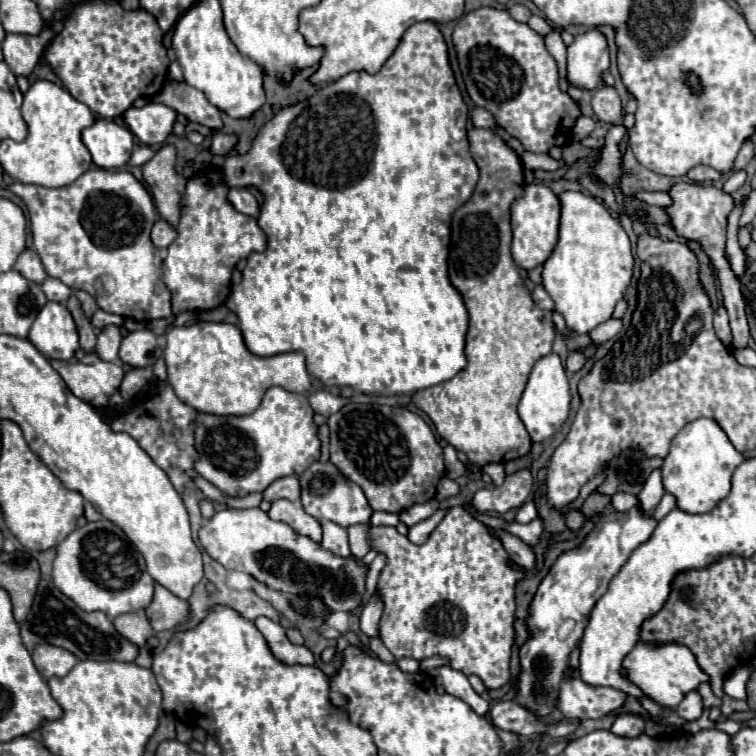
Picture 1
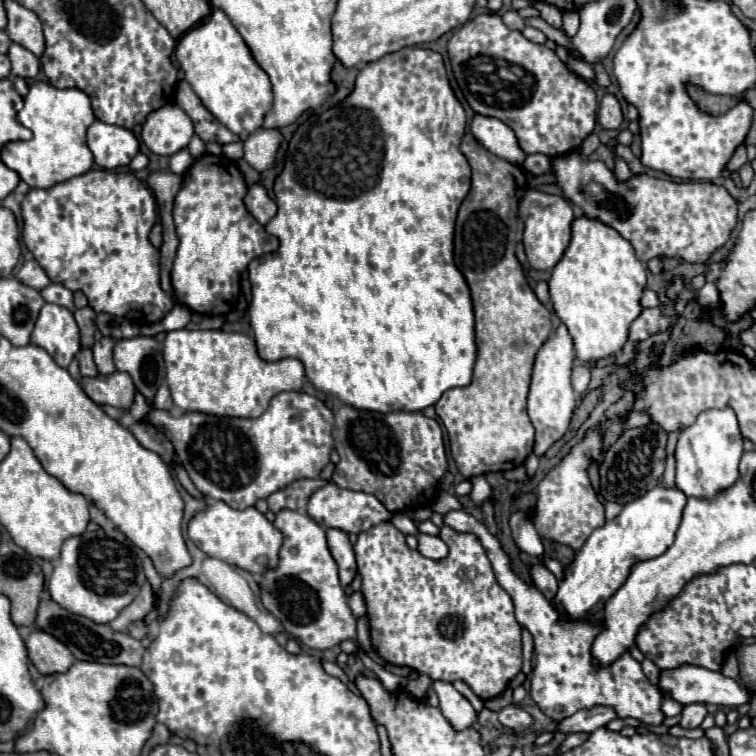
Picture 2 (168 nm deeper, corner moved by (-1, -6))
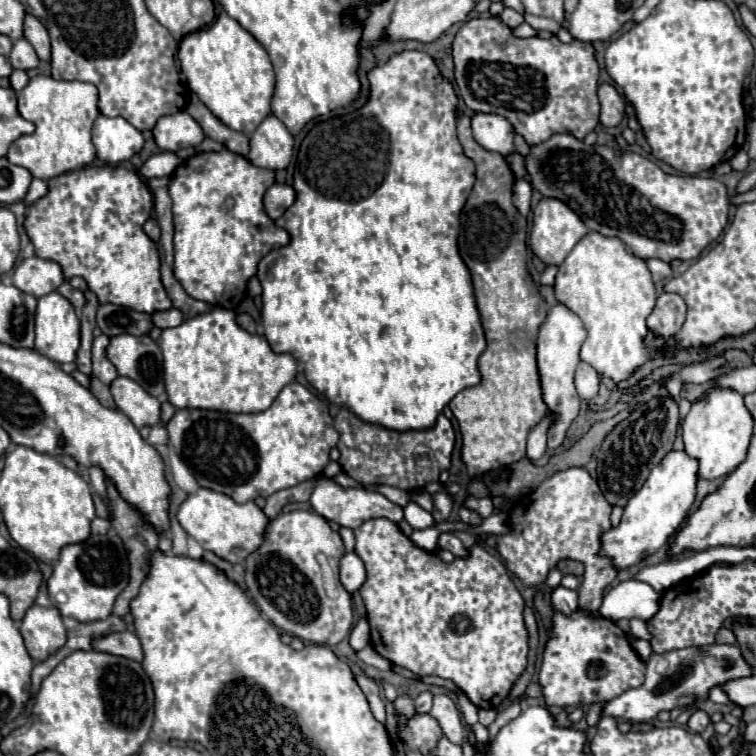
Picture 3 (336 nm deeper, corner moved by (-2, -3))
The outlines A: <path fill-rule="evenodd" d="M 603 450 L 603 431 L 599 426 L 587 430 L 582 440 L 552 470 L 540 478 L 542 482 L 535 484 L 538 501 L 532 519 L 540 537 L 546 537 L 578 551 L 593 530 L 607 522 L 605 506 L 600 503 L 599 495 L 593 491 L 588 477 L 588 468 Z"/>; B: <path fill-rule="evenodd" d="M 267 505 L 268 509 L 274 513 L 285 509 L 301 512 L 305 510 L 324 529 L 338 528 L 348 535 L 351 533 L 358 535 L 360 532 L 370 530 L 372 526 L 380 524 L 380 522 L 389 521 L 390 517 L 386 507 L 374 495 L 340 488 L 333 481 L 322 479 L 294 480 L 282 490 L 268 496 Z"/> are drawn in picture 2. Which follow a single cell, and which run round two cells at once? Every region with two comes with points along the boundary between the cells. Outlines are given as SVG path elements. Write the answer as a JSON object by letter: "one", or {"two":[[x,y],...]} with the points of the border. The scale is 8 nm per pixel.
{"A":"one","B":{"two":[[326,483],[318,487],[309,496],[305,510]]}}

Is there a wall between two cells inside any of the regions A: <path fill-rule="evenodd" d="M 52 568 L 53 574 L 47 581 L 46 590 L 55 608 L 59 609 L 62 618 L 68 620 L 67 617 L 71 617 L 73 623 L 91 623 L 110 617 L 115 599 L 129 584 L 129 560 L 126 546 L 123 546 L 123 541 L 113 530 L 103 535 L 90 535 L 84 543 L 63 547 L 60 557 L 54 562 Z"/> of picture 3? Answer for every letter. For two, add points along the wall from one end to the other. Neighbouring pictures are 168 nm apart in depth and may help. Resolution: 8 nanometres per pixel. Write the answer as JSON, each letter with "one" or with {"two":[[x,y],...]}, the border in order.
{"A":"one"}

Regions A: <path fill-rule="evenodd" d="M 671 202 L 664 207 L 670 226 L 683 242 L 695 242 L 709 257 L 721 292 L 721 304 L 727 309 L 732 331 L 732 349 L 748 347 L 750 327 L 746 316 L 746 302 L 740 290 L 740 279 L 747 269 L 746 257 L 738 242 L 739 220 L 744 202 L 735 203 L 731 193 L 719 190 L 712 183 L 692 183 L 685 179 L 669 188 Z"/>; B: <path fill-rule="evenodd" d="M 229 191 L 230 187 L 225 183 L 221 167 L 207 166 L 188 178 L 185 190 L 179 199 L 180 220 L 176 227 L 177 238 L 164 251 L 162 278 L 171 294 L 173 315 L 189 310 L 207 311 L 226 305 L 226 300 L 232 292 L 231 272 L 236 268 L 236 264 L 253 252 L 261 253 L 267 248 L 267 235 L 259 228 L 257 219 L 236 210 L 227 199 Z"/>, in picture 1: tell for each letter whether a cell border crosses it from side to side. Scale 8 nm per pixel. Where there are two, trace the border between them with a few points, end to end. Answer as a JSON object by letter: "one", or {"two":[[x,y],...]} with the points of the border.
{"A":{"two":[[737,204],[729,212],[726,219],[724,251],[728,258],[730,269],[739,279]]},"B":"one"}

